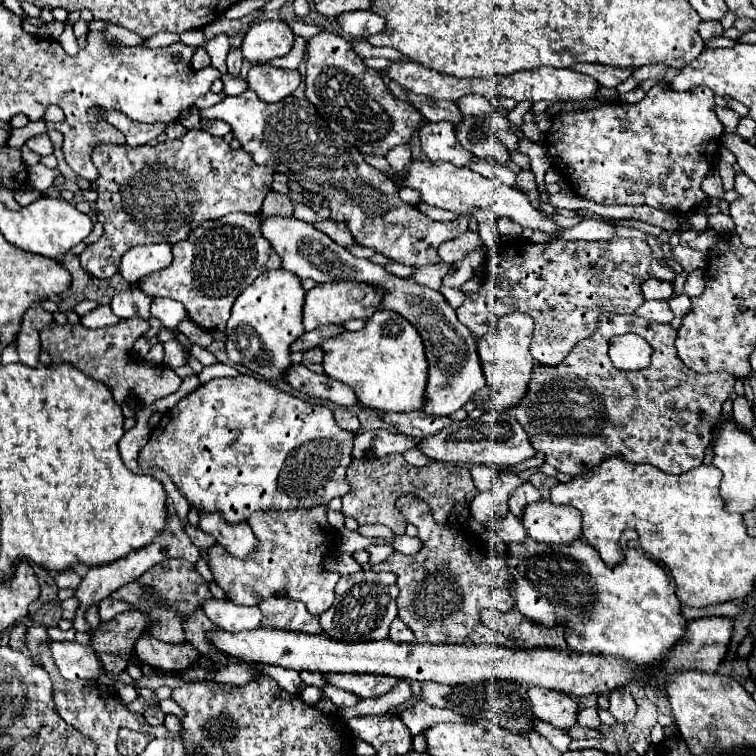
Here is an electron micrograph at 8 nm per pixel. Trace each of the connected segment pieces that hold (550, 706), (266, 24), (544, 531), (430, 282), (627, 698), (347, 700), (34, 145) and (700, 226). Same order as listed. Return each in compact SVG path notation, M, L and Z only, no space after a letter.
M530 687L528 699L532 703L532 713L536 719L550 723L558 729L566 729L576 723L578 705L570 695L548 691L542 687Z
M282 19L254 23L242 39L242 55L250 63L266 63L284 57L292 49L294 33Z
M540 499L524 507L522 525L528 535L544 543L572 543L580 539L580 513L568 505Z
M446 263L424 265L424 267L418 267L418 269L410 275L410 279L416 281L416 283L420 283L420 285L426 285L426 287L438 291L440 285L442 285L442 277L448 273L448 269L450 269L450 265L446 265Z
M624 689L612 691L608 701L610 701L608 711L610 711L610 713L612 713L620 723L628 723L628 721L636 715L638 705L636 705L634 697L632 697L628 691L624 691Z
M326 685L322 691L324 691L324 697L328 697L338 709L342 709L342 707L354 707L360 701L350 691L340 691L338 687L332 687L332 685Z
M46 133L28 139L28 141L26 141L26 147L32 149L34 153L38 153L38 155L50 155L50 153L54 151L54 149L52 149L52 143L50 143L50 139L48 139Z
M699 209L689 213L688 222L692 229L696 231L704 231L707 228L707 216Z

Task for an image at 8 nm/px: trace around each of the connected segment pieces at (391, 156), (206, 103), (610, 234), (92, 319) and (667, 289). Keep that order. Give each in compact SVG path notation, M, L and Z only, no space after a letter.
M398 145L392 151L388 151L388 155L384 155L384 157L390 163L390 167L394 167L394 171L402 171L412 159L408 145Z
M209 91L208 93L202 95L198 101L196 101L196 107L198 109L206 109L206 107L212 107L212 105L216 105L218 101L222 101L225 99L226 95L221 93L212 93Z
M586 219L574 227L568 227L562 231L562 241L612 241L616 237L616 229L610 223L604 223L600 219Z
M98 305L96 309L92 309L92 311L88 311L86 315L82 315L80 317L80 323L84 325L84 327L108 327L108 325L112 325L112 323L118 323L120 319L112 313L112 309L108 307L108 305Z
M648 279L642 283L644 299L670 299L674 295L674 285L670 281Z

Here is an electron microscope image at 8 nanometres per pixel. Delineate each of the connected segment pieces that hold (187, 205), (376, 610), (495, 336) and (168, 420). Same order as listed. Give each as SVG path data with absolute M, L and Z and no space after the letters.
M200 129L158 145L96 147L92 161L98 169L98 179L92 181L98 193L96 217L104 225L104 235L84 249L80 263L98 279L118 273L120 257L134 245L164 241L174 245L208 219L234 211L256 215L274 181L274 171L256 165L242 147L232 149L222 137Z
M372 571L342 575L334 593L336 599L332 607L324 611L324 615L320 615L320 627L326 637L344 643L388 639L390 623L396 619L396 597L398 597L396 575Z
M510 313L504 315L494 329L484 335L478 343L478 355L480 363L486 371L488 383L484 389L480 389L474 395L474 403L482 411L504 411L508 407L514 407L522 397L524 391L528 389L528 379L534 369L534 359L528 351L528 345L532 341L532 331L534 331L534 321L526 313Z
M238 375L238 377L224 377L224 379L212 379L204 385L200 385L194 393L190 393L188 397L184 397L174 409L166 411L158 423L158 427L152 431L150 441L146 443L146 447L140 451L138 455L138 463L142 469L146 467L160 467L164 469L172 481L176 483L176 487L188 497L188 501L192 505L196 505L198 511L222 511L224 519L228 523L240 523L246 521L250 513L258 511L258 509L276 509L276 511L286 511L286 509L310 509L316 505L328 505L334 497L342 497L350 491L348 479L346 479L346 469L352 461L352 443L354 443L354 435L352 431L346 431L342 427L338 427L332 411L324 405L318 403L310 403L310 401L302 401L290 393L284 393L282 389L270 385L268 381L260 381L256 377L250 375Z

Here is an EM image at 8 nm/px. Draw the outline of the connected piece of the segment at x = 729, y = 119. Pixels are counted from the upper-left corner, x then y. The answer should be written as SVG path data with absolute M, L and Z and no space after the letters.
M716 105L716 115L722 119L722 125L724 125L726 131L736 133L736 125L738 125L738 121L740 121L740 115L738 115L738 113L734 113L734 111L728 109L728 107L718 107L718 105Z

